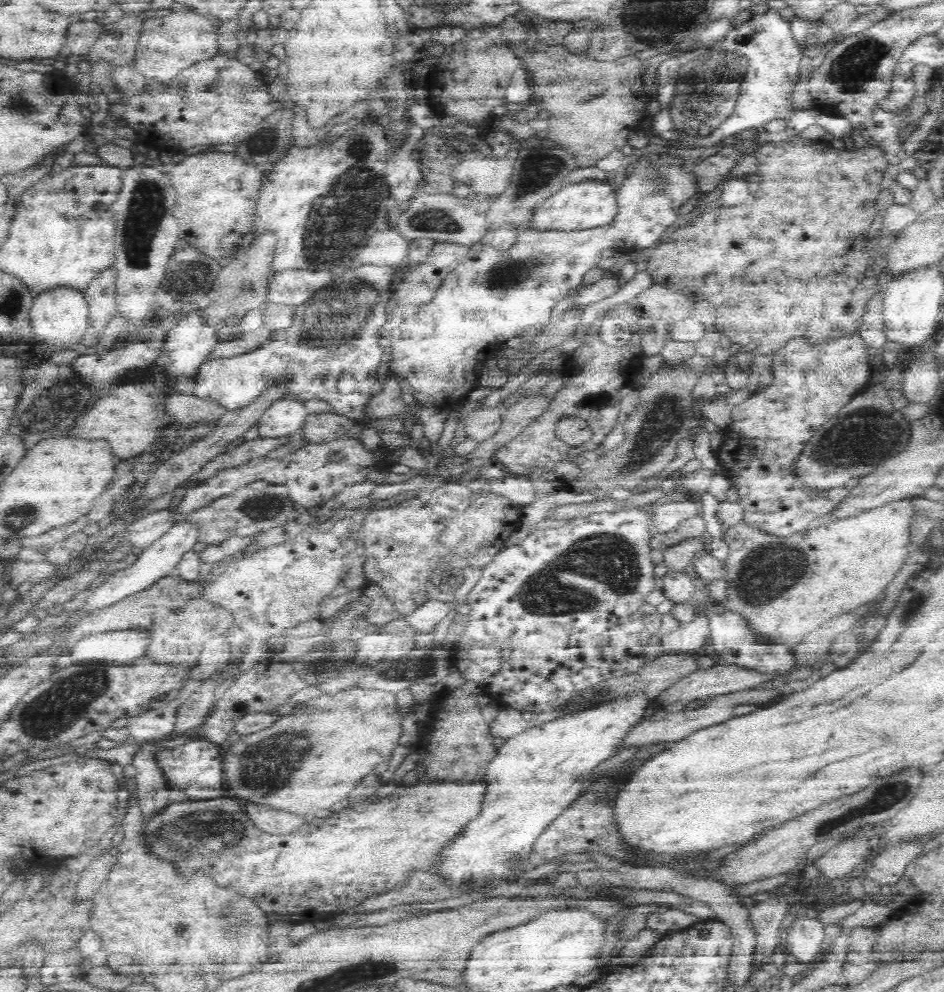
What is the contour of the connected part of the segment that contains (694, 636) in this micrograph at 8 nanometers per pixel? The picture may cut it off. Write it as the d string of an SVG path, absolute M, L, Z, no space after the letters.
M695 615L692 622L680 625L677 630L660 638L659 642L666 653L693 653L706 646L706 640L710 636L708 619L702 615Z

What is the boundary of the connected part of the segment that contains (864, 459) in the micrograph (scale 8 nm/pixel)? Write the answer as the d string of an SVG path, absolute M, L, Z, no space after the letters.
M881 383L870 385L848 404L844 404L816 431L806 443L795 472L801 474L805 482L813 488L846 486L850 478L870 474L887 458L903 451L909 443L911 432L911 421L890 403L884 386Z

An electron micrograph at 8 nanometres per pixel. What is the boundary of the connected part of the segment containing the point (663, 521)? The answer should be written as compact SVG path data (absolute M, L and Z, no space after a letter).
M690 499L663 503L651 516L653 529L659 532L673 530L677 524L698 512L697 502Z

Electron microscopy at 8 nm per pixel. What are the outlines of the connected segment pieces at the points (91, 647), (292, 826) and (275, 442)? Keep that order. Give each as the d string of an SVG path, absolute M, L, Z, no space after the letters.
M130 626L102 633L92 633L75 642L71 660L106 660L128 663L147 654L151 632L146 626Z
M245 804L244 809L254 826L271 835L289 835L306 823L302 815L276 811L268 807Z
M292 432L292 434L288 434L288 436L272 436L270 438L258 437L254 440L244 441L241 445L236 446L231 450L220 452L220 454L216 454L216 456L213 456L212 460L208 460L208 462L206 462L206 464L204 464L204 466L202 466L202 468L198 470L198 474L192 474L192 476L189 476L188 478L186 478L186 480L182 481L182 484L180 484L178 488L180 488L180 490L189 491L190 489L193 489L194 486L203 483L209 478L212 478L212 475L218 474L218 472L220 472L221 470L244 464L245 462L248 462L249 460L252 460L256 457L267 456L269 452L272 452L279 446L286 444L292 438L293 434L294 432Z

